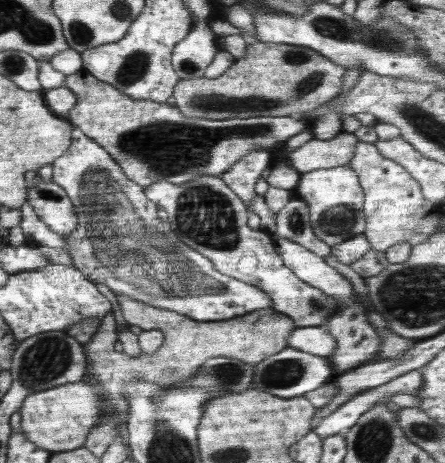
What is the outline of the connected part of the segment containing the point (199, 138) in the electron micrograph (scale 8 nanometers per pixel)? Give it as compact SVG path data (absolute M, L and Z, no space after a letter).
M87 71L66 75L64 86L76 98L75 106L68 111L67 121L105 149L125 176L143 189L162 179L183 184L202 175L221 177L250 151L270 151L311 128L311 122L299 116L223 120L187 118L168 104L132 101Z

